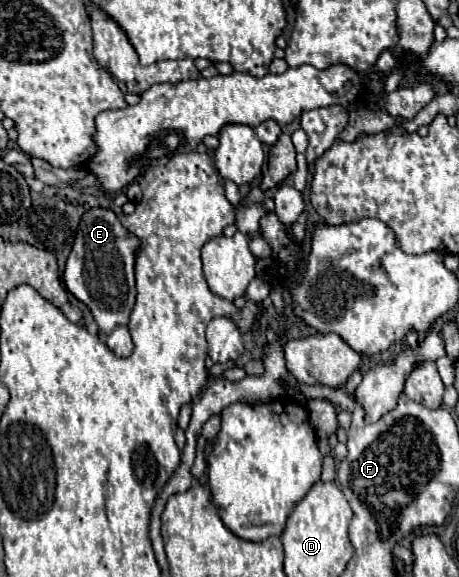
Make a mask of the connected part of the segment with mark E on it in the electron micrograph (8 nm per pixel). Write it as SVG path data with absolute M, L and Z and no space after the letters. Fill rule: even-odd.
M90 208L88 212L82 214L72 252L66 260L62 280L68 292L74 294L80 302L84 302L90 308L102 334L110 334L116 326L128 326L128 318L136 298L134 262L138 250L140 250L140 238L130 234L120 224L118 216L112 210Z

